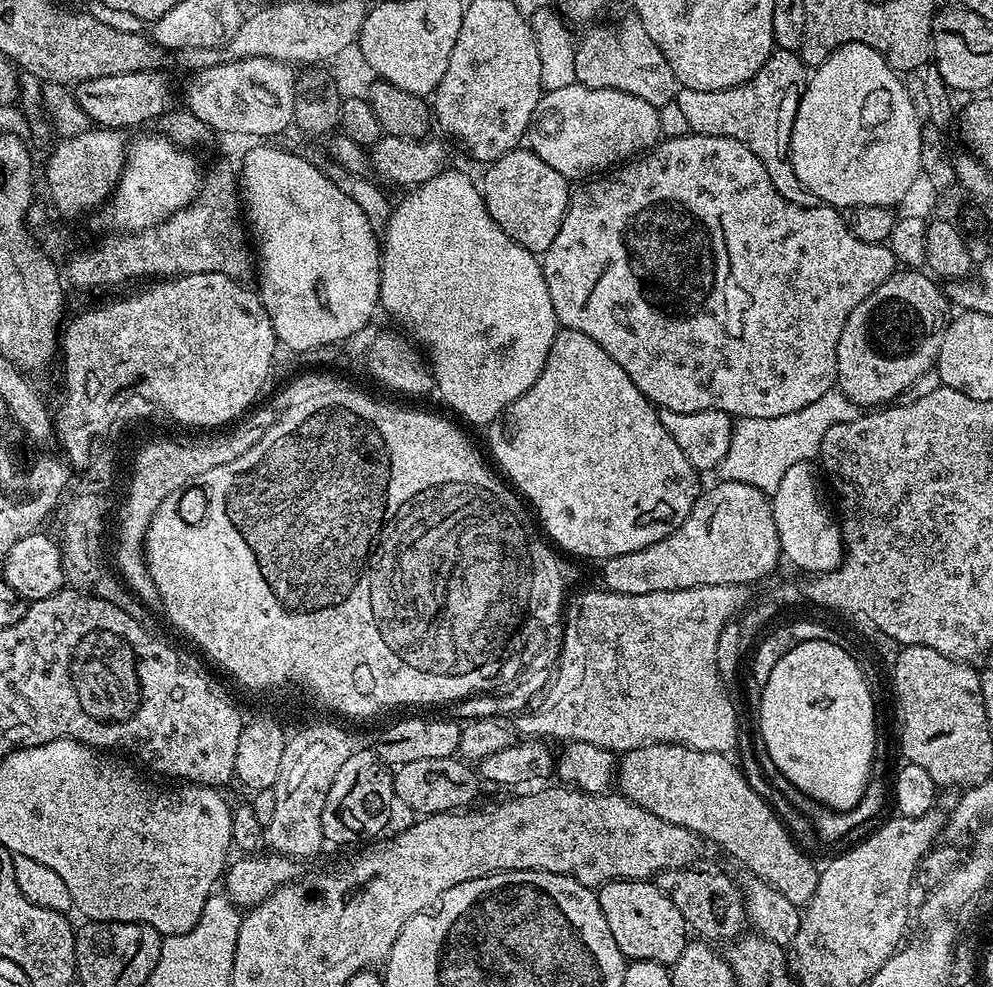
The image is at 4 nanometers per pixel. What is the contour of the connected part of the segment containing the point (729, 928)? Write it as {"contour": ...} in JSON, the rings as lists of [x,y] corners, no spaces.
{"contour":[[[696,866],[662,870],[654,878],[655,886],[678,906],[678,914],[697,937],[708,942],[731,942],[745,931],[745,893],[724,872],[699,872]]]}

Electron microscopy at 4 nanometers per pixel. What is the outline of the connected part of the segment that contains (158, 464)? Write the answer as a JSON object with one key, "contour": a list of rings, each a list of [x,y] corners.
{"contour":[[[240,426],[222,438],[202,444],[152,440],[135,454],[128,492],[118,512],[117,534],[114,540],[112,538],[112,560],[119,577],[147,607],[156,610],[162,606],[161,596],[154,584],[154,578],[150,576],[147,557],[144,555],[144,541],[148,537],[154,514],[170,494],[188,487],[206,471],[240,458],[245,453],[247,445],[246,430]]]}

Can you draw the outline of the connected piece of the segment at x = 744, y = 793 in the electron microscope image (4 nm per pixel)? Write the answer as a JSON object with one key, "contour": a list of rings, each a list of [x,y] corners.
{"contour":[[[647,744],[619,757],[614,784],[619,795],[642,806],[642,810],[658,814],[658,818],[674,826],[682,826],[705,841],[713,840],[718,847],[725,848],[738,863],[745,864],[752,871],[750,873],[753,877],[764,880],[774,890],[784,894],[790,902],[799,906],[807,904],[818,886],[818,868],[812,865],[811,858],[803,852],[805,849],[797,843],[793,833],[788,831],[776,809],[759,791],[752,789],[751,782],[728,759],[723,752],[694,750],[681,744]]]}

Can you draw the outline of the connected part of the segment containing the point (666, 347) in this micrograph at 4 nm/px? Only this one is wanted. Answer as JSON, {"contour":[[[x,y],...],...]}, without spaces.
{"contour":[[[695,134],[664,138],[639,158],[629,159],[607,174],[585,179],[579,186],[581,188],[571,189],[562,226],[558,226],[554,242],[542,253],[546,290],[550,290],[554,314],[560,328],[578,330],[586,334],[586,338],[594,338],[594,342],[630,374],[630,382],[634,382],[657,409],[722,410],[733,418],[778,418],[778,414],[794,414],[794,410],[810,406],[810,402],[822,398],[822,394],[836,384],[836,351],[846,318],[850,318],[858,302],[874,294],[878,285],[889,280],[898,268],[887,243],[871,244],[854,238],[845,217],[837,209],[831,206],[803,208],[786,202],[786,198],[774,190],[766,166],[734,138]]]}

